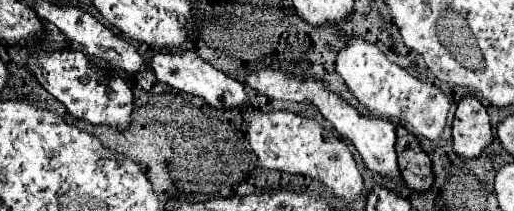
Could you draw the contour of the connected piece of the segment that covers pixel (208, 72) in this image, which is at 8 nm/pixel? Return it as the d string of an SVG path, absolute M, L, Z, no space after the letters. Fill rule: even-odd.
M184 50L184 52L154 52L150 58L150 68L156 74L156 78L176 90L202 96L210 106L214 108L228 108L228 106L242 106L246 102L246 92L240 82L226 76L224 72L216 70L208 62L204 62L196 52Z

